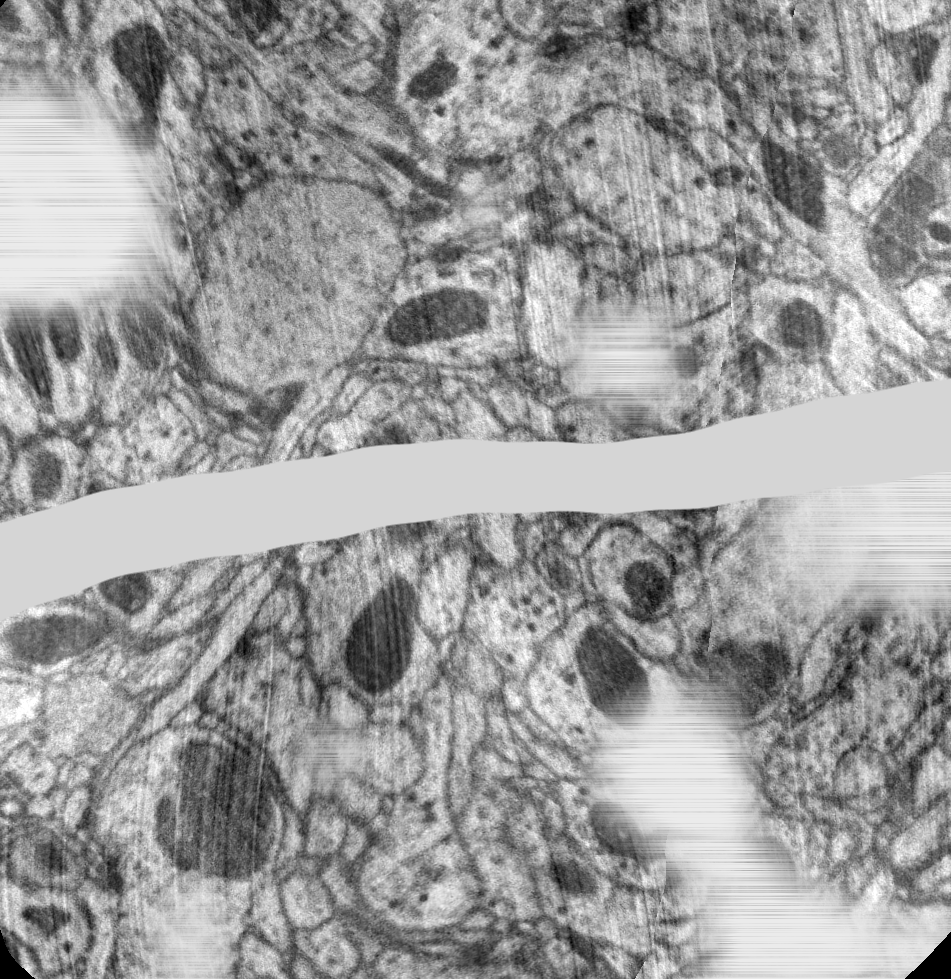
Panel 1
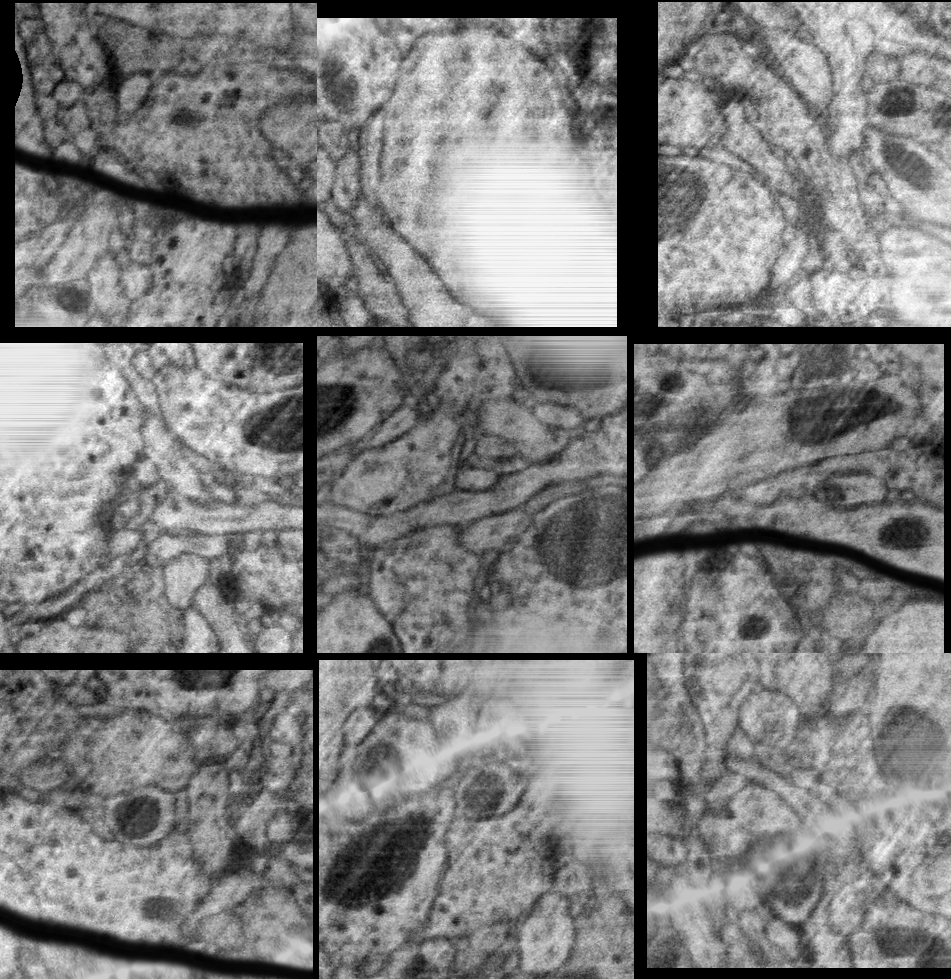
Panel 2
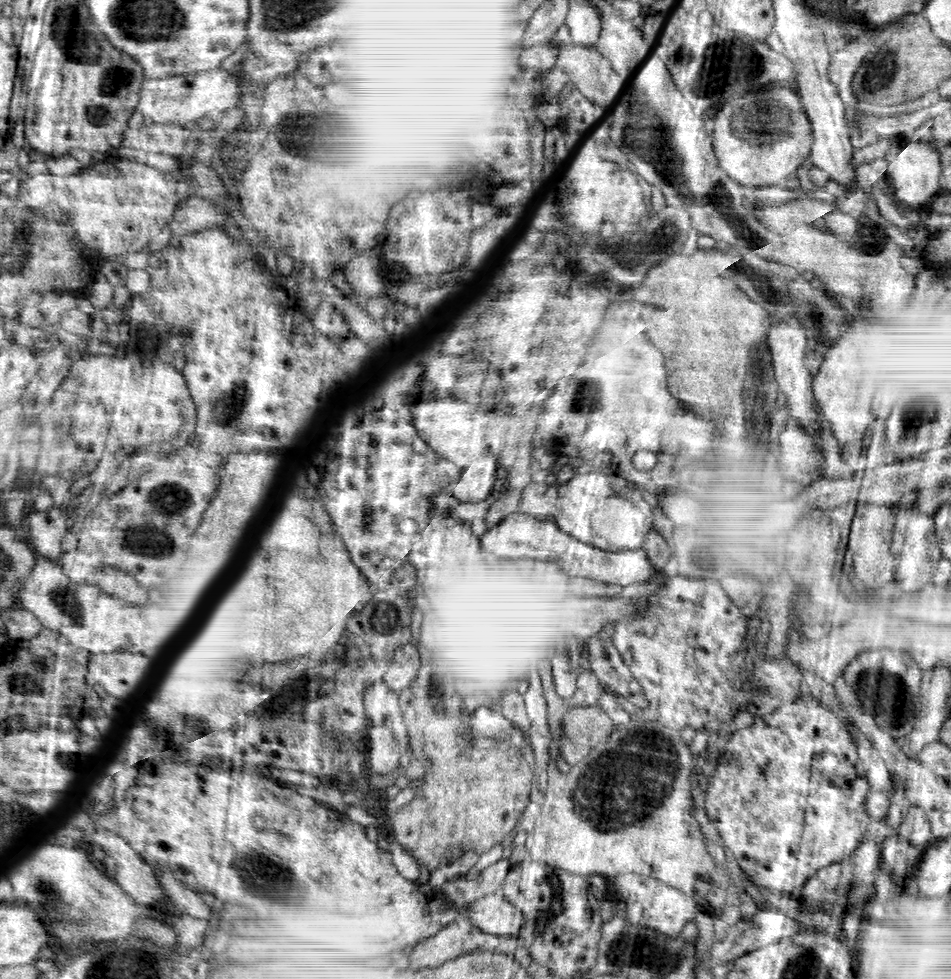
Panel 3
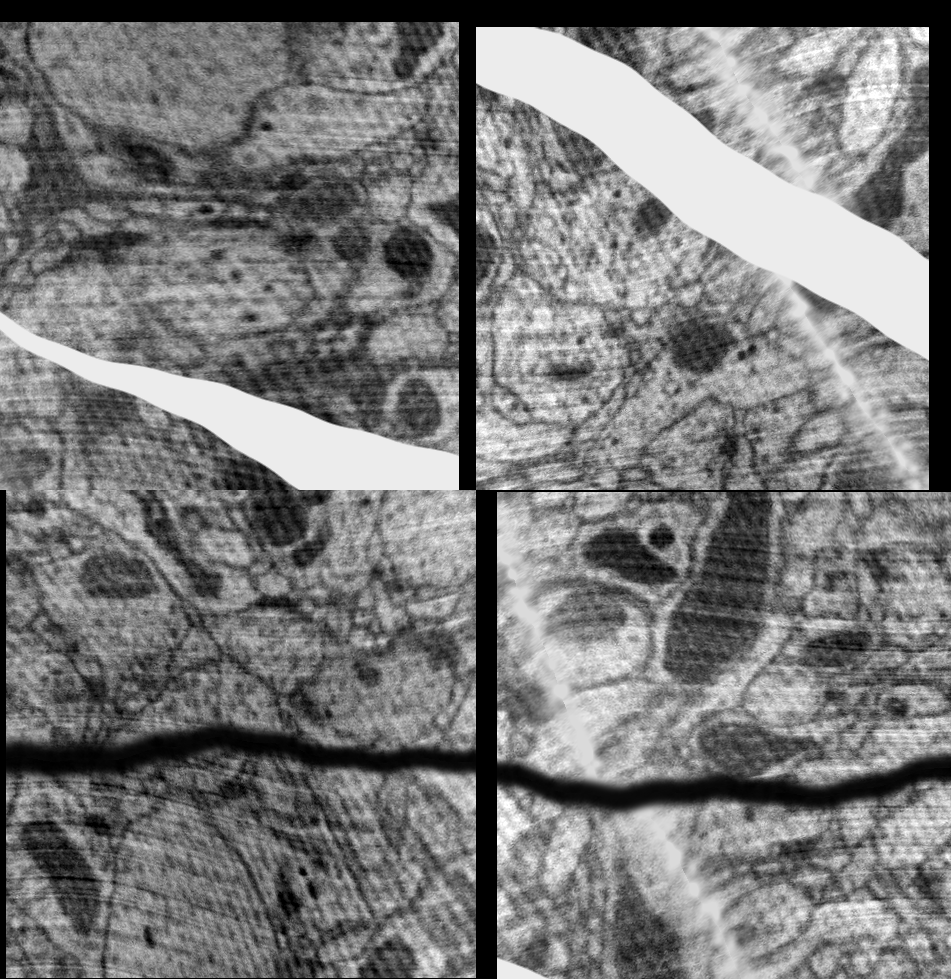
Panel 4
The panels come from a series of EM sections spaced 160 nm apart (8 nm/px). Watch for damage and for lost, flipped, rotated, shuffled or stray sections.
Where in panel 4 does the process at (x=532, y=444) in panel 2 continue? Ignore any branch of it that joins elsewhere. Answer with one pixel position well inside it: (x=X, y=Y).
(x=699, y=359)

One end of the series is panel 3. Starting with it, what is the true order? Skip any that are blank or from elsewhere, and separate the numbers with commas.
3, 4, 1, 2

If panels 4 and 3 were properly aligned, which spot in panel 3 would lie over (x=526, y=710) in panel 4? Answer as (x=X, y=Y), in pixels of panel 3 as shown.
(x=829, y=178)

